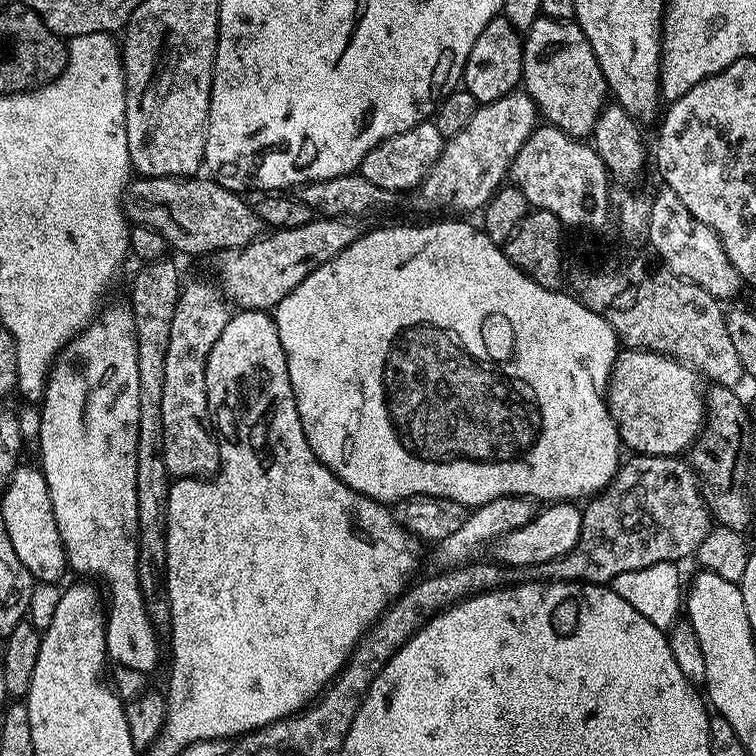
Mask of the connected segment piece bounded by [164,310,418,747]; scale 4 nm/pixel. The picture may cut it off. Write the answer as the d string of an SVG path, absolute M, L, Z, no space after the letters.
M240 310L229 319L226 330L214 342L214 346L208 355L208 365L206 366L206 382L208 383L208 410L214 425L214 431L220 441L220 471L215 479L208 478L176 478L168 485L168 513L166 514L166 579L168 581L168 601L172 611L172 626L170 637L172 636L172 677L168 680L166 687L166 699L168 701L168 712L164 716L164 729L166 730L166 740L174 744L176 740L182 742L182 747L188 747L199 740L222 740L227 741L230 736L239 738L247 733L254 732L258 728L265 728L268 724L273 724L275 720L283 720L307 709L327 689L328 685L335 680L340 669L344 667L349 656L352 654L361 636L384 615L389 603L396 599L406 587L408 572L416 568L416 544L417 537L404 531L401 524L396 521L393 513L378 500L371 500L369 496L363 496L361 492L354 491L350 486L346 486L336 475L327 468L310 450L306 442L306 434L302 430L302 422L298 414L298 406L294 398L294 390L290 386L290 374L288 373L288 363L286 353L282 350L282 342L278 338L276 321L267 311L264 310Z

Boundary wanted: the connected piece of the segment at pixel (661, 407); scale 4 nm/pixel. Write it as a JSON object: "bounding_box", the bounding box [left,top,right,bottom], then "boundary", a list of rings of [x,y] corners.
{"bounding_box":[606,350,706,457],"boundary":[[[624,350],[612,365],[606,399],[625,449],[642,456],[679,457],[691,449],[706,419],[701,377],[688,365],[658,352]]]}

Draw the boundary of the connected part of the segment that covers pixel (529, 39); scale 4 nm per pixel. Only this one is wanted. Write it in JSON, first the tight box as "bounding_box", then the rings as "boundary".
{"bounding_box":[522,18,610,137],"boundary":[[[541,18],[526,29],[523,42],[522,88],[536,103],[539,115],[543,119],[545,116],[551,127],[560,128],[567,136],[591,137],[596,129],[596,119],[606,107],[610,93],[594,50],[580,25]]]}

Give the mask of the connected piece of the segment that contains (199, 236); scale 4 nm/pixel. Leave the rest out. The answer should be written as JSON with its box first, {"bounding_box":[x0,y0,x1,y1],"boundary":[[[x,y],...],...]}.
{"bounding_box":[124,176,265,256],"boundary":[[[149,176],[136,178],[124,189],[124,214],[129,221],[137,225],[153,228],[162,234],[173,249],[185,252],[188,256],[204,256],[207,252],[228,254],[237,248],[245,248],[260,239],[265,231],[265,224],[260,221],[255,207],[244,201],[243,195],[223,188],[211,178],[173,178],[170,176]]]}

